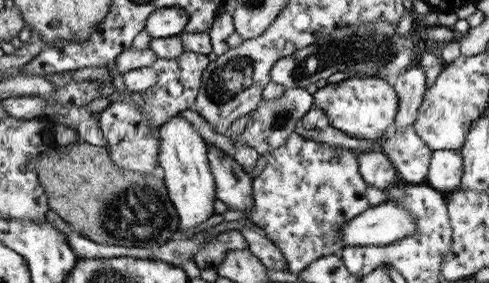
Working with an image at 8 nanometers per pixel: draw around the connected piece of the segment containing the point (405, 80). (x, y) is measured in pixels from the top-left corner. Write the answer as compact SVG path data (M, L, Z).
M413 67L399 74L392 81L400 100L393 129L402 129L412 125L418 116L419 106L422 104L427 91L426 74L423 67Z

